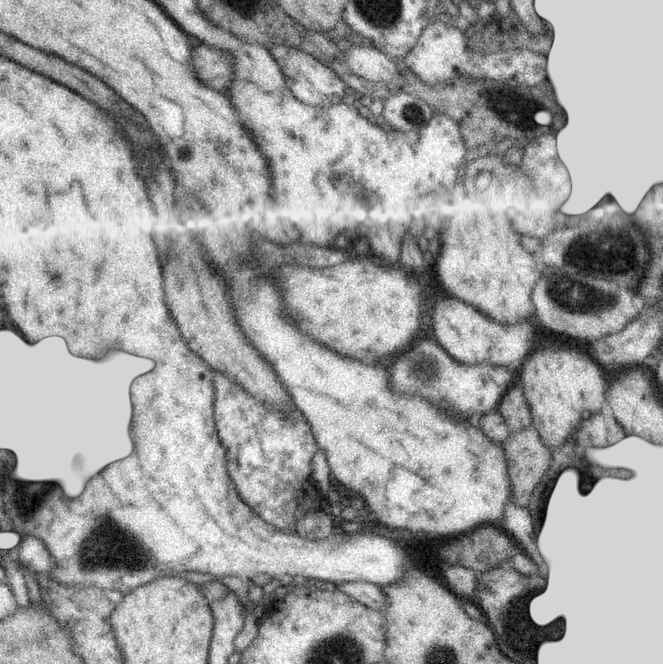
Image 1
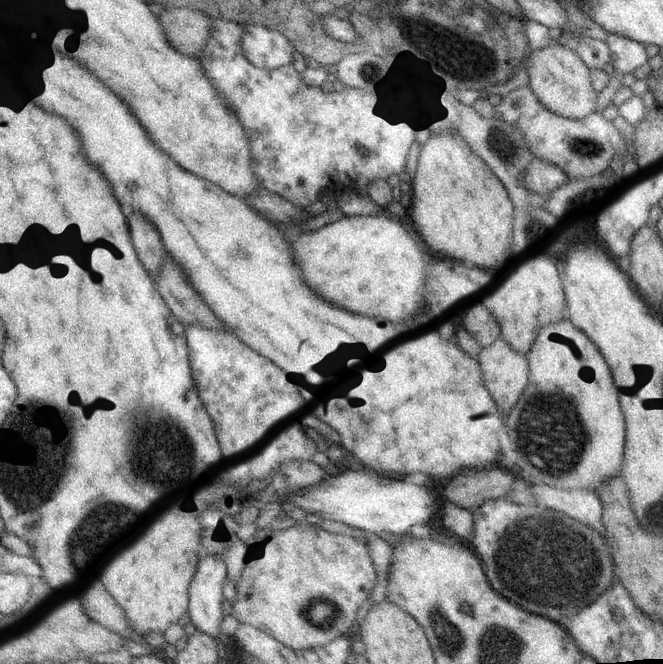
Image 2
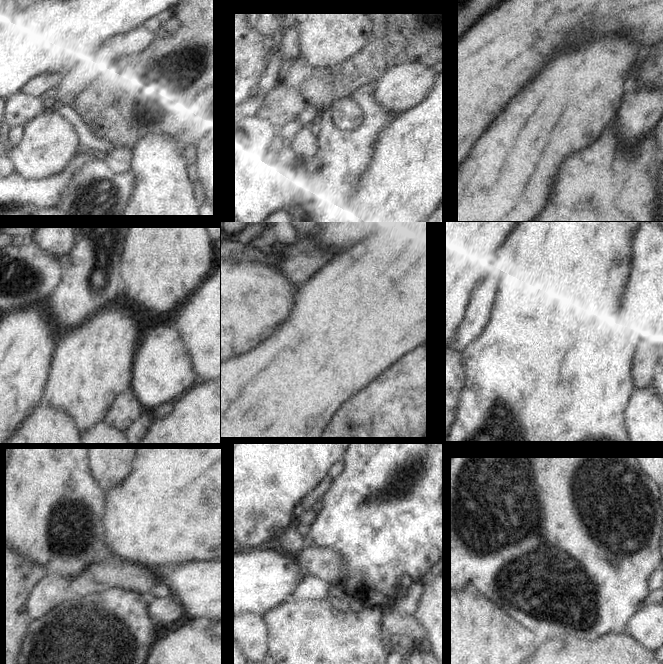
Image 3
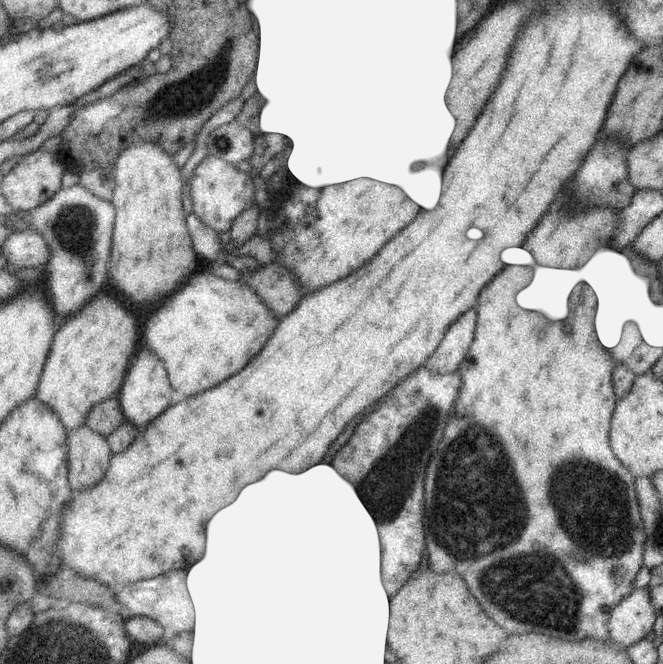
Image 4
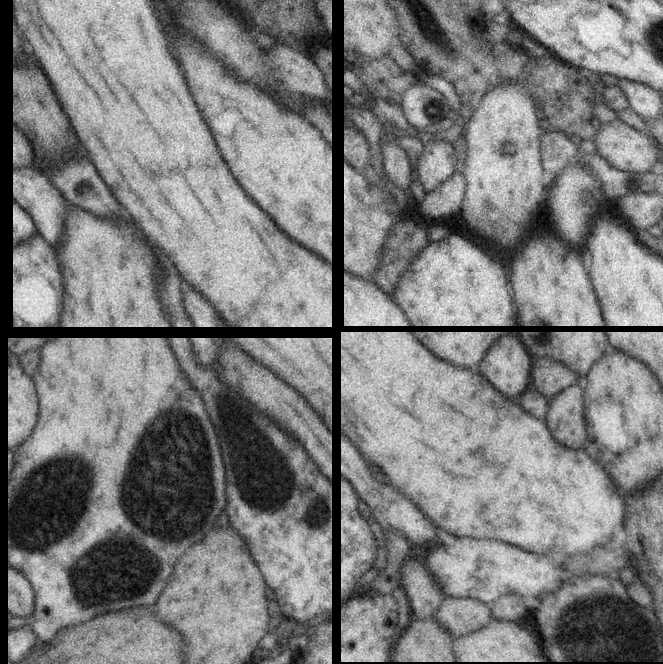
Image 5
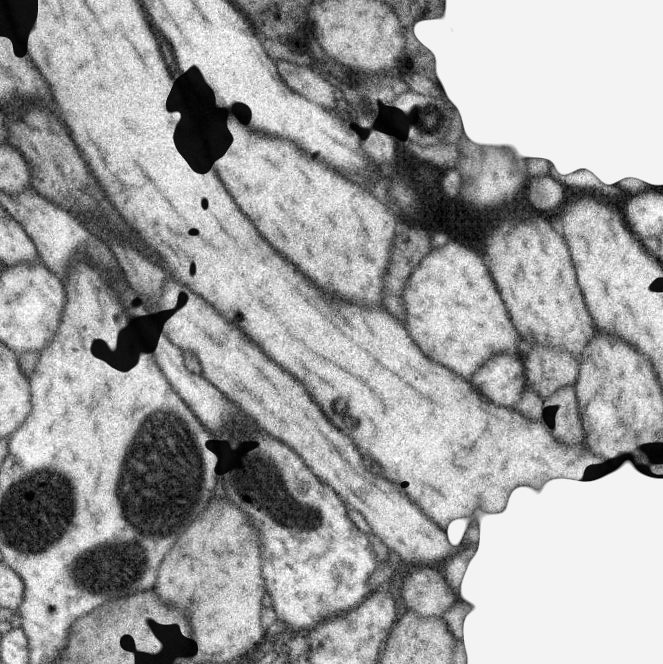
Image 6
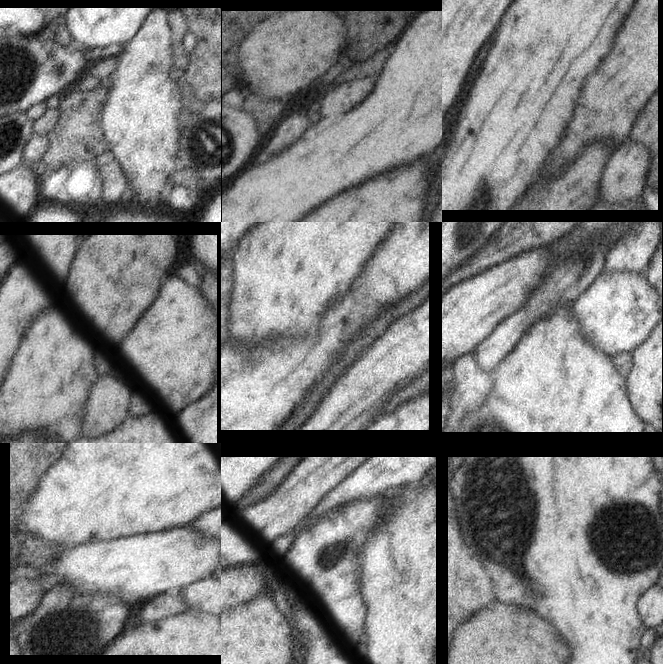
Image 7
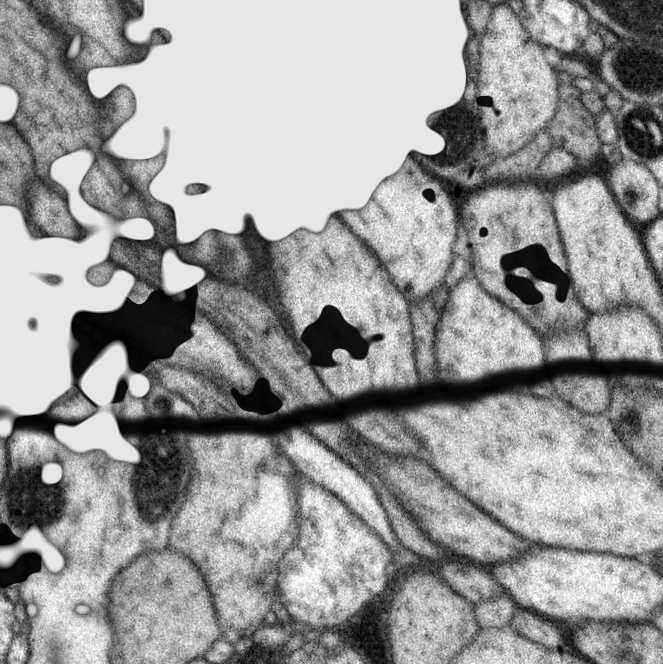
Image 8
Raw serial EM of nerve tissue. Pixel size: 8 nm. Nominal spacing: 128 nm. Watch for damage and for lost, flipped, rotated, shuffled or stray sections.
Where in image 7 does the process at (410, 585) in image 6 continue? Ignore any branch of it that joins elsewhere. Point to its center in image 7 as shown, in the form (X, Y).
(228, 588)

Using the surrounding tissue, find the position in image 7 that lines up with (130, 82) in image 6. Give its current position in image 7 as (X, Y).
(521, 76)

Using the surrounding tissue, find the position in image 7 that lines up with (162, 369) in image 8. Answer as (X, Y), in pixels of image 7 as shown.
(492, 339)

